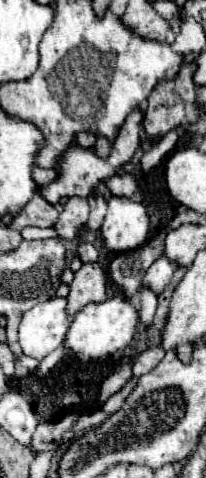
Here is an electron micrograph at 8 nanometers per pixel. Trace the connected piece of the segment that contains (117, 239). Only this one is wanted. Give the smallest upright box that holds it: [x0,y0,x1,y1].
[102,196,150,252]

